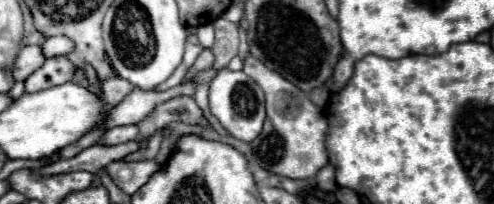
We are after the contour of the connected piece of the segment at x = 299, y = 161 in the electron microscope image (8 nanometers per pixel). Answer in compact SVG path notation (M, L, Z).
M246 56L244 58L244 68L242 68L254 82L258 82L266 94L266 124L262 134L252 142L252 150L254 150L254 160L258 166L262 166L264 170L268 170L270 174L276 176L284 176L284 178L314 178L326 164L328 164L328 154L326 154L326 146L324 146L324 138L326 138L326 130L328 130L328 122L326 122L326 114L324 110L316 108L310 100L308 94L302 92L300 88L296 88L294 84L290 84L284 76L278 76L278 72L266 68L266 64L262 64L262 60L254 60L254 56Z

